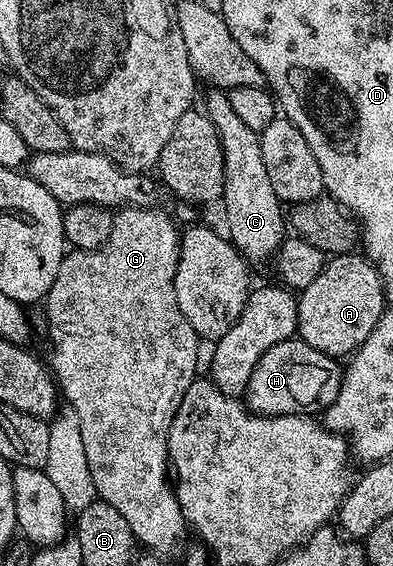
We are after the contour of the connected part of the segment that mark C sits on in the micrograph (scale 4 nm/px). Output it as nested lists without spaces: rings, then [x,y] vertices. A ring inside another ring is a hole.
[[[217,88],[207,89],[204,113],[219,134],[223,150],[223,192],[220,206],[226,209],[228,237],[243,258],[266,258],[277,255],[278,247],[288,230],[284,204],[272,188],[268,168],[264,168],[264,152],[259,131],[246,127],[232,109],[229,93]],[[283,210],[283,214],[282,214]]]

